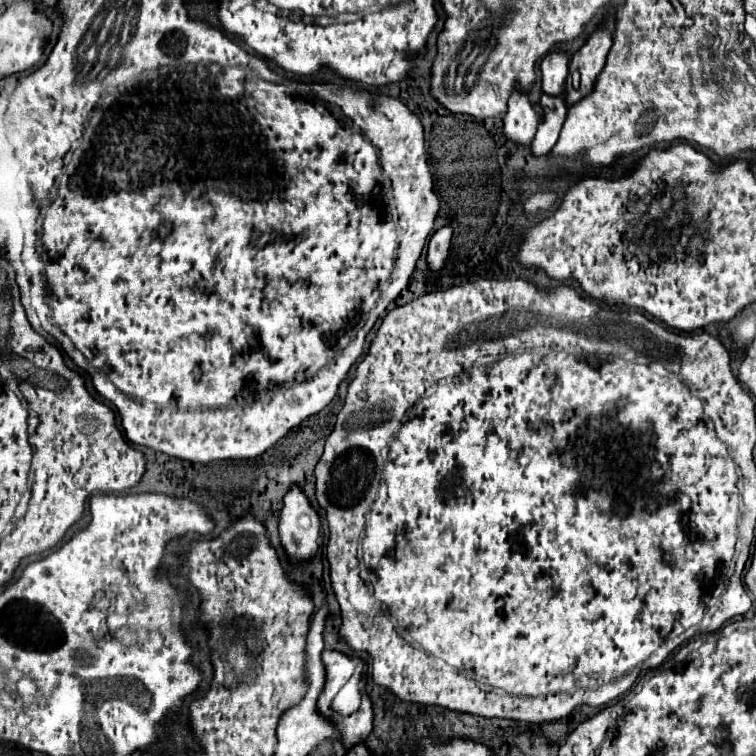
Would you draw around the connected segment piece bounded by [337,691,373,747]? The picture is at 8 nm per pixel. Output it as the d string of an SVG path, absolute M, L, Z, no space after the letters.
M363 691L361 707L351 717L337 717L337 723L341 725L341 733L345 739L345 747L353 747L355 743L361 743L367 739L367 735L373 729L373 703L371 697Z

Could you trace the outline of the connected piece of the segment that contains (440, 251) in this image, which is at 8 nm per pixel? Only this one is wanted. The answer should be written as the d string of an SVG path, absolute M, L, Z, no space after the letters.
M443 225L437 229L429 239L429 251L427 251L427 263L433 271L439 271L445 267L445 259L449 255L451 247L451 227Z

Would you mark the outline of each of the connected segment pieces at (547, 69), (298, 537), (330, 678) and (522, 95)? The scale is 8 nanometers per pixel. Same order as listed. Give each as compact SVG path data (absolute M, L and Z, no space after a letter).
M567 51L547 53L541 61L541 73L543 73L543 91L547 91L549 95L559 95L569 75L569 53Z
M291 485L283 497L279 517L279 535L285 551L293 561L307 561L319 547L319 513L309 503L299 485Z
M325 649L323 651L323 663L325 663L325 669L327 669L327 683L325 683L325 689L323 689L317 705L319 705L319 711L325 717L333 719L333 715L335 715L333 709L331 709L333 697L351 677L353 665L359 663L359 657L351 657L351 655L345 655L341 651L335 651L335 649Z
M519 83L515 85L511 97L509 97L509 109L505 115L505 125L503 131L509 139L513 139L515 143L521 145L529 145L535 137L537 125L539 125L539 117L529 101L529 93L527 89L523 89Z

